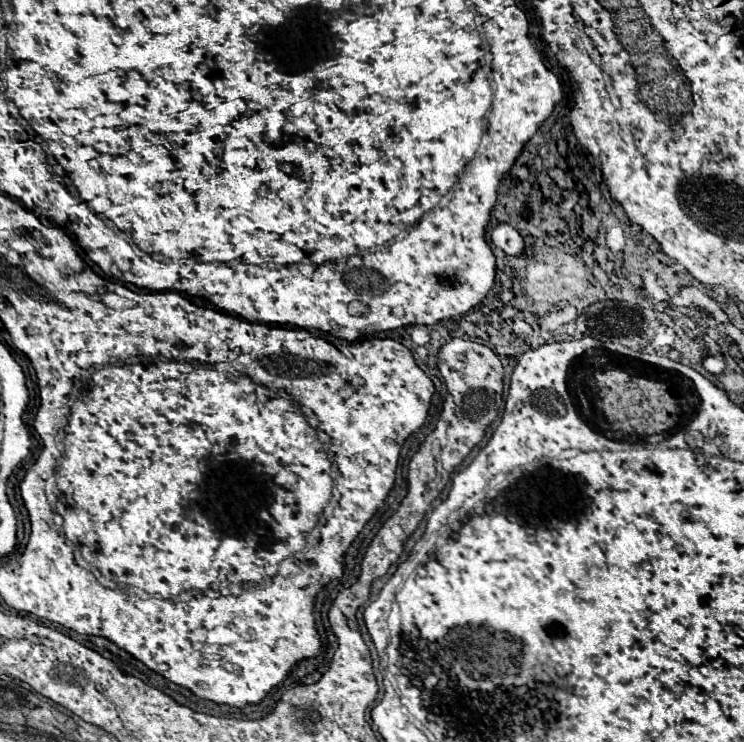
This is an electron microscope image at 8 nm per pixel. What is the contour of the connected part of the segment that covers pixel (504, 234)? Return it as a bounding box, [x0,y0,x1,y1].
[492,222,524,256]

